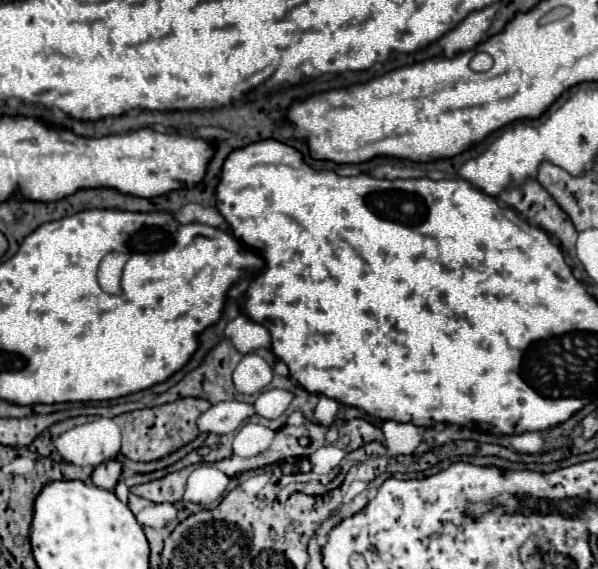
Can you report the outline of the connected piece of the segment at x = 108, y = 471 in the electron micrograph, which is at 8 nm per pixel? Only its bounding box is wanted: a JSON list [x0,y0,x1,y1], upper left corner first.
[91,460,121,490]

